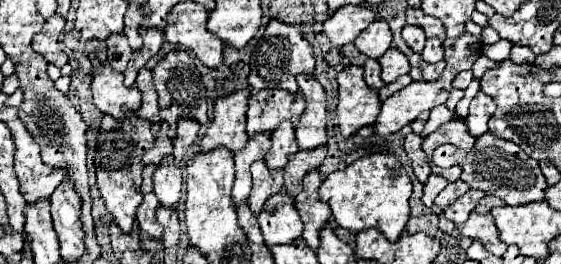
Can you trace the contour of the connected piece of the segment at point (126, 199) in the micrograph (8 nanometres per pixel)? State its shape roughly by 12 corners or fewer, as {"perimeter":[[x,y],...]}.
{"perimeter":[[102,119],[94,165],[116,225],[142,203],[146,119]]}

